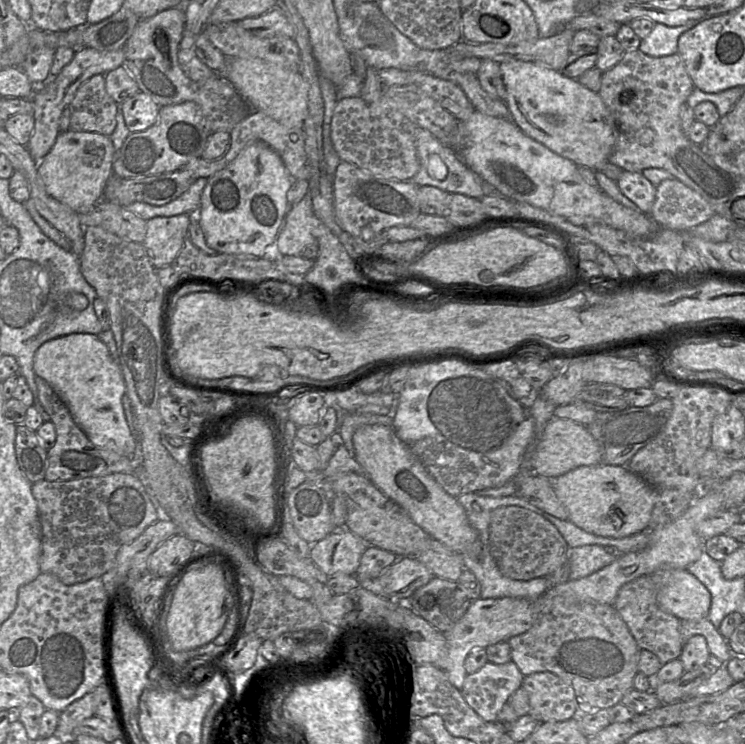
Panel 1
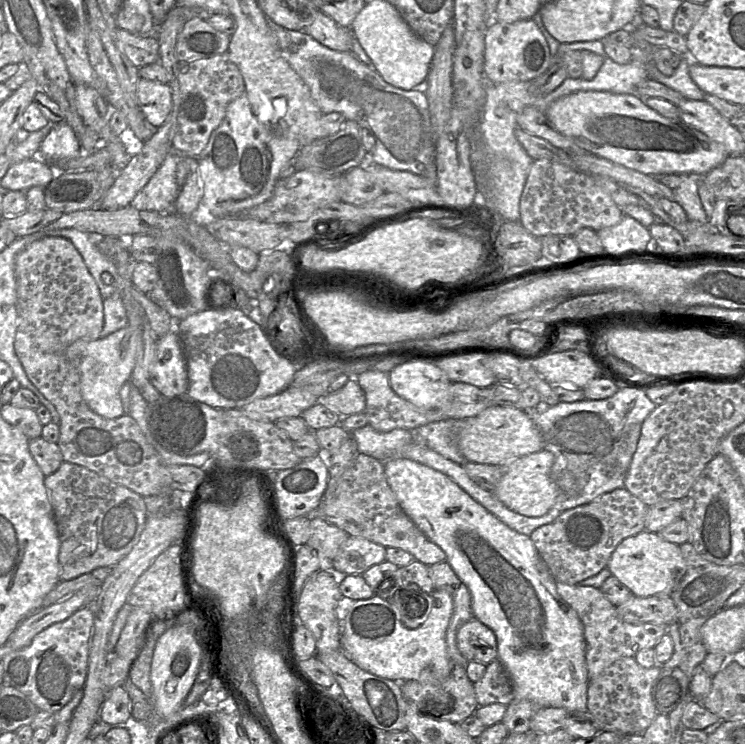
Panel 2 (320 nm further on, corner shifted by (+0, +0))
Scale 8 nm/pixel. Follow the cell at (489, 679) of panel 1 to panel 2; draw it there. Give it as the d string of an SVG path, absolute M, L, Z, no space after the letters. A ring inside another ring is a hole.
M498 659L486 665L481 679L473 683L478 706L499 703L507 706L513 700L510 679Z

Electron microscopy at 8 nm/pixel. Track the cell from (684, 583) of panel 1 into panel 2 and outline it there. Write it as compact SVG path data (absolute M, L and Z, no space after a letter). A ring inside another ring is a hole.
M644 530L634 536L625 538L616 547L607 568L634 596L670 596L683 578L686 564L679 545L666 541L658 533Z

